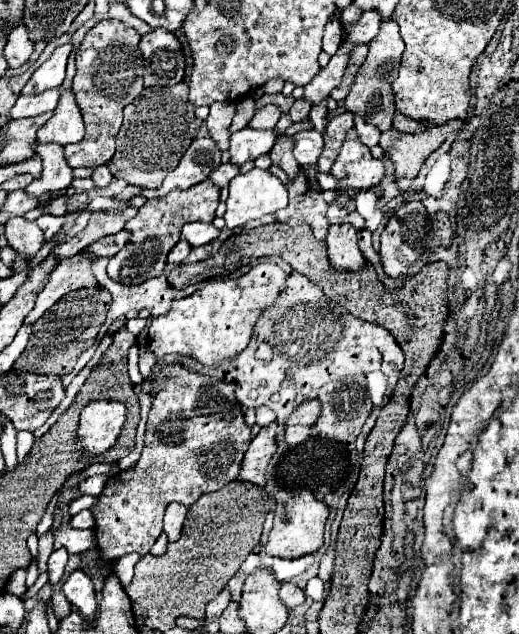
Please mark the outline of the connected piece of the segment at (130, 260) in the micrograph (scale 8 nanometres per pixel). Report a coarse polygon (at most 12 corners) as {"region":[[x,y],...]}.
{"region":[[208,180],[150,198],[126,222],[130,242],[108,276],[160,276],[186,222],[212,222],[220,190]]}

